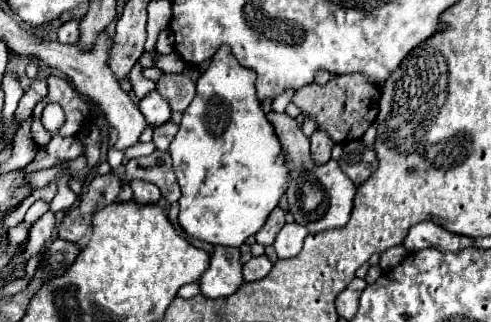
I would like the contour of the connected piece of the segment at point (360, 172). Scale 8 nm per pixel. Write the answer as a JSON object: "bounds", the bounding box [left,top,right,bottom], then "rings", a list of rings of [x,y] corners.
{"bounds":[338,140,378,186],"rings":[[[352,140],[352,142],[344,144],[344,152],[342,152],[338,164],[340,164],[342,172],[356,186],[366,182],[368,176],[378,168],[376,152],[372,148],[366,148],[360,140]]]}

